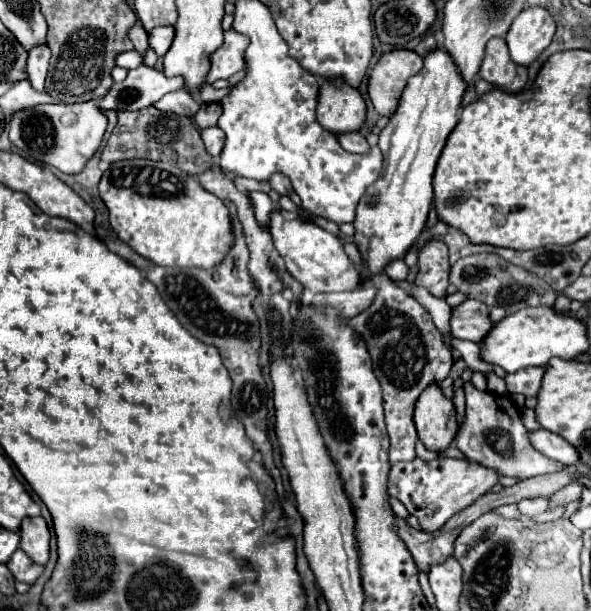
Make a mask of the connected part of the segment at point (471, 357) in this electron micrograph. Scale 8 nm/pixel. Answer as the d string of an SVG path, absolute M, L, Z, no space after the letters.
M451 335L450 344L458 353L460 353L467 367L473 372L486 373L492 371L492 365L481 359L480 347L476 343L456 339Z

